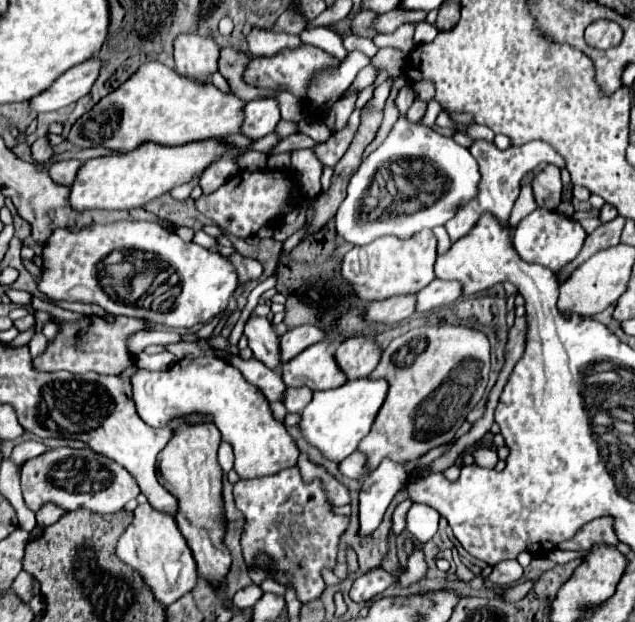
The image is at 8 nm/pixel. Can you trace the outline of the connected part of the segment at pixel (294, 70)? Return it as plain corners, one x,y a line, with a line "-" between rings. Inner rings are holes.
301,43
295,49
281,49
277,55
271,57
251,57
247,63
247,69
243,73
243,79
247,79
249,85
259,85
261,89
271,89
271,91
287,91
295,95
301,101
309,101
309,87
315,79
317,73
321,71
331,71
339,67
339,59
333,57
331,53
315,47
315,45
305,45

